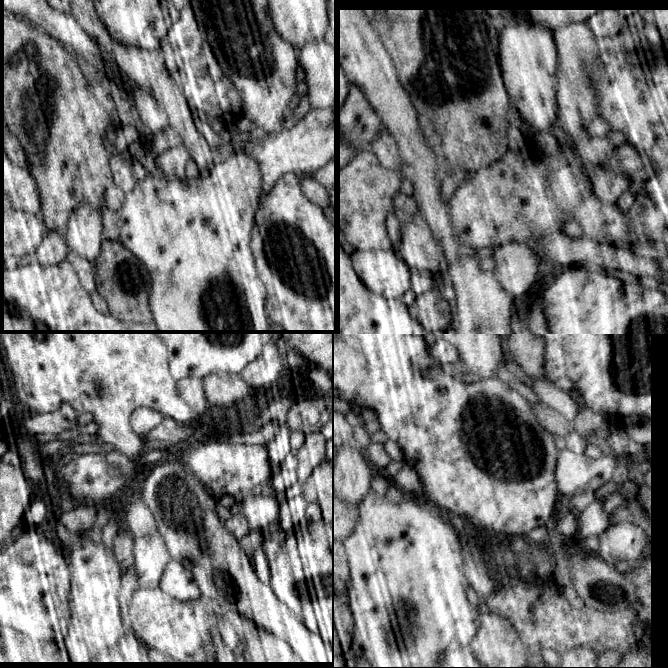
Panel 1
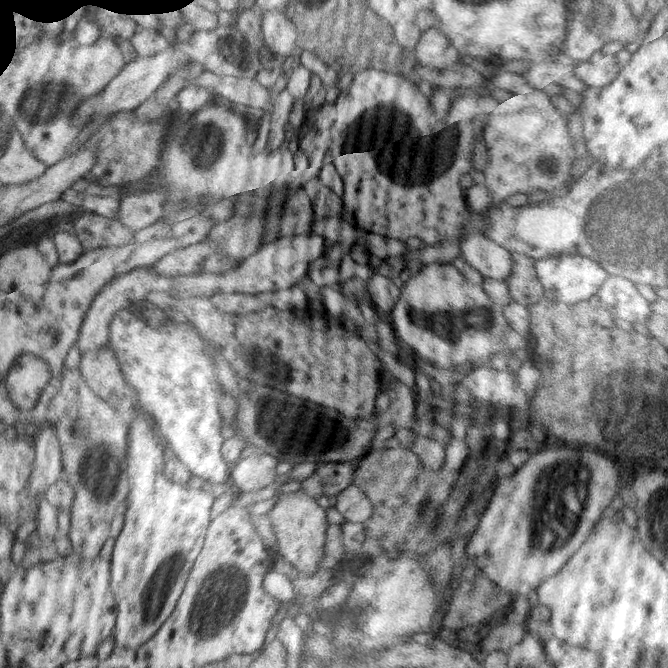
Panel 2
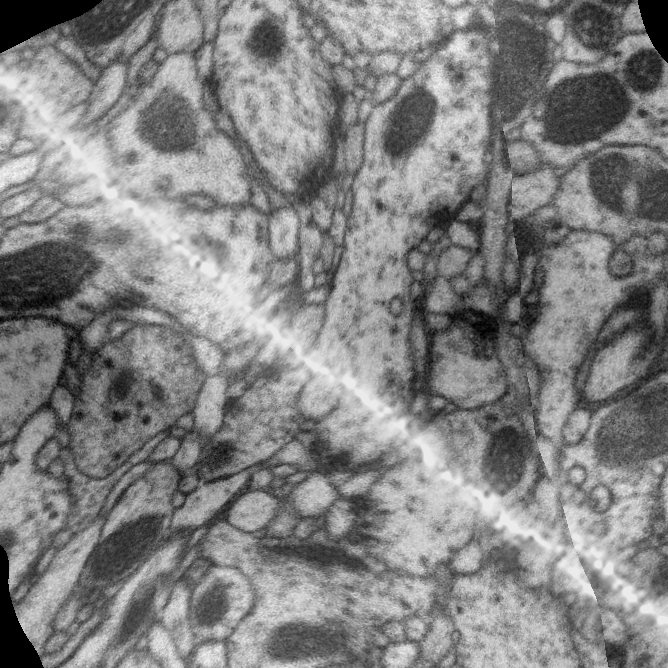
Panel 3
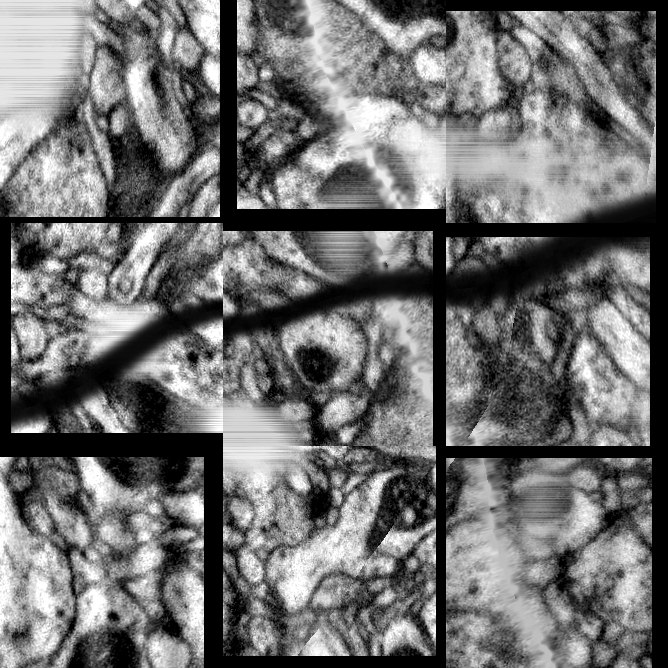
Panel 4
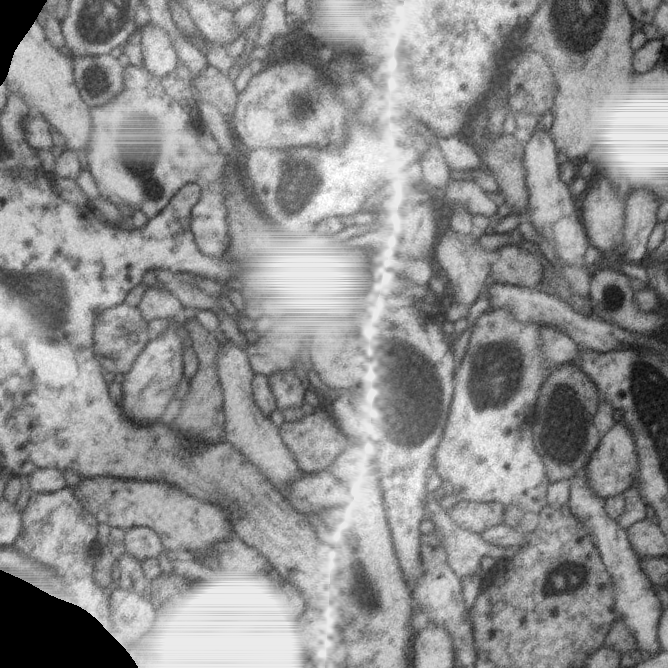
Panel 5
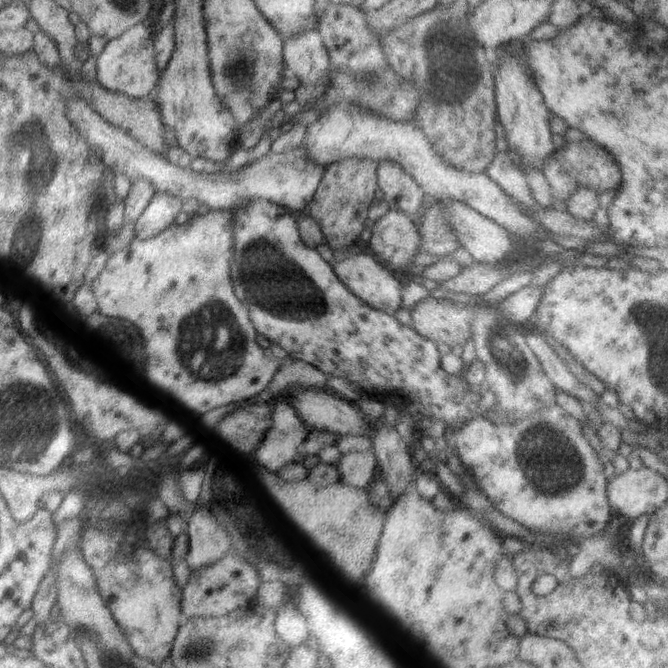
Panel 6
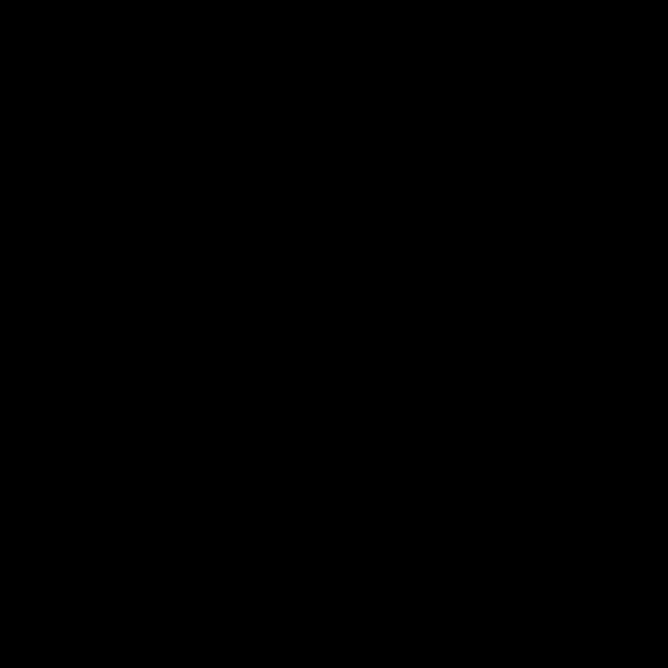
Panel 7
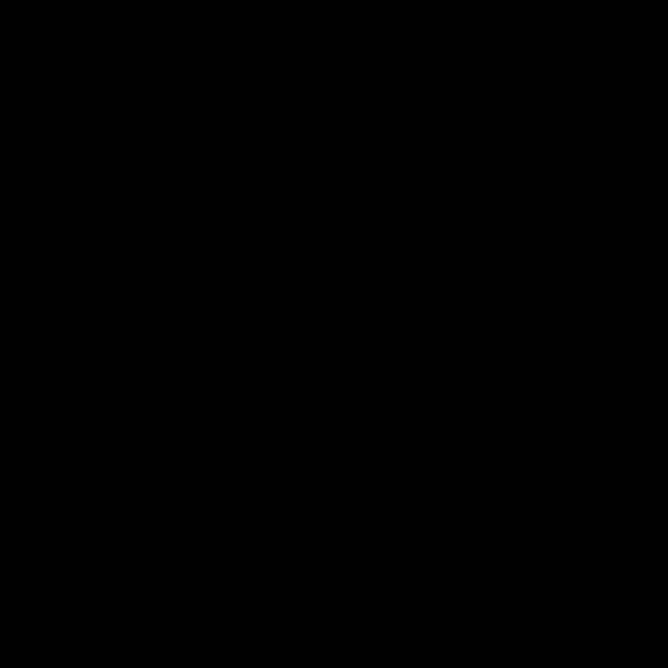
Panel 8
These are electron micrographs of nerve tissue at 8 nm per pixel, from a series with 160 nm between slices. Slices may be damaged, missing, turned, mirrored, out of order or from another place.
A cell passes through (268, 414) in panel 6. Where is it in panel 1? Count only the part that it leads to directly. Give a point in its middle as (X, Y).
(221, 389)

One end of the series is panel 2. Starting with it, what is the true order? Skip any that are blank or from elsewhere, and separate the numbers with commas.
2, 4, 5, 6, 1, 3

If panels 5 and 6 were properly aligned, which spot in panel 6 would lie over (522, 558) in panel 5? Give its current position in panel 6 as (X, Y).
(92, 221)

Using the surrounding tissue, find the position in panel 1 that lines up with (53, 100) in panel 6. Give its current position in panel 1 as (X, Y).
(61, 31)

